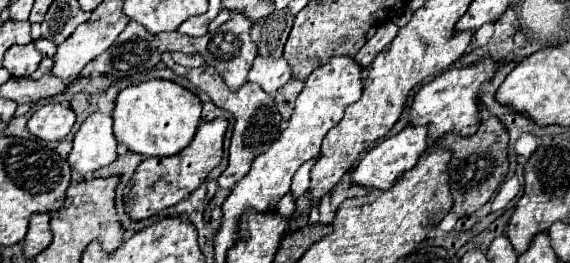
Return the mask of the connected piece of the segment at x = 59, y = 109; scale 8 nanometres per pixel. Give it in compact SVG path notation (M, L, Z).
M49 103L35 111L27 123L29 131L43 139L43 141L59 141L65 135L69 135L71 127L75 125L75 113L73 109L59 105L59 103Z

